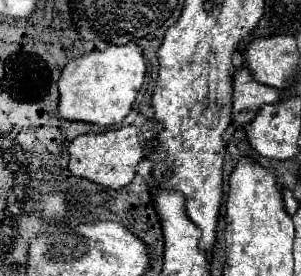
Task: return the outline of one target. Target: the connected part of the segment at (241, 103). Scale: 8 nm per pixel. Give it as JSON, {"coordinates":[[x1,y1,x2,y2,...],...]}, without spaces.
{"coordinates":[[238,69,232,77,232,123,246,125,256,117,256,111,262,105,278,103,280,91,274,87,260,85,252,81,248,69]]}

